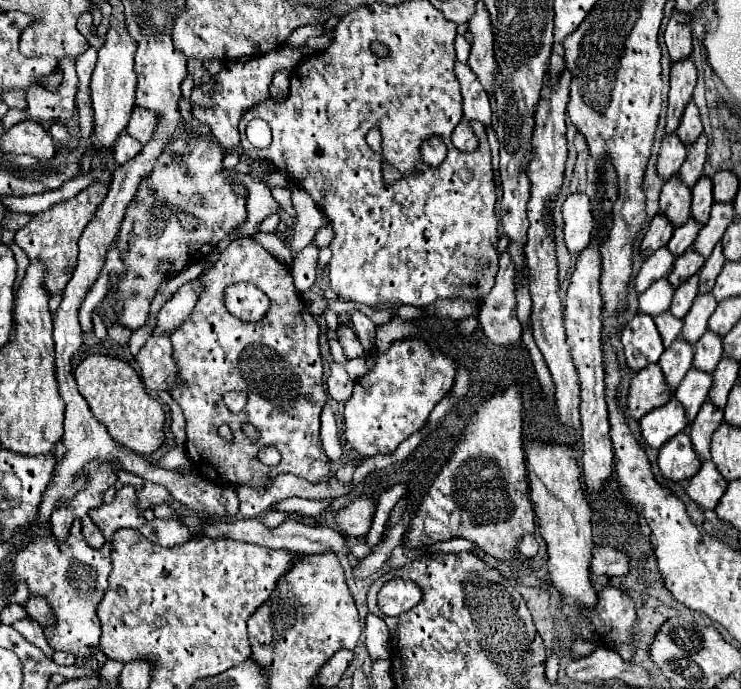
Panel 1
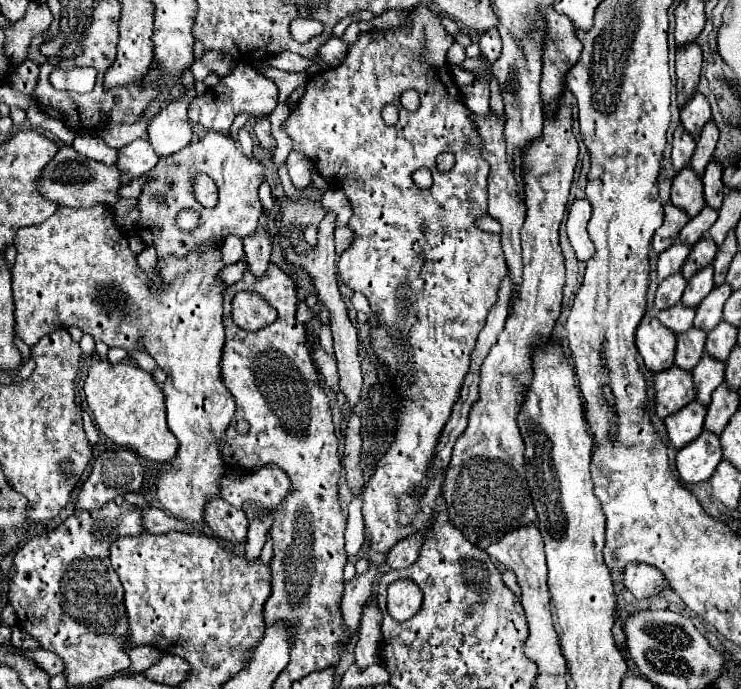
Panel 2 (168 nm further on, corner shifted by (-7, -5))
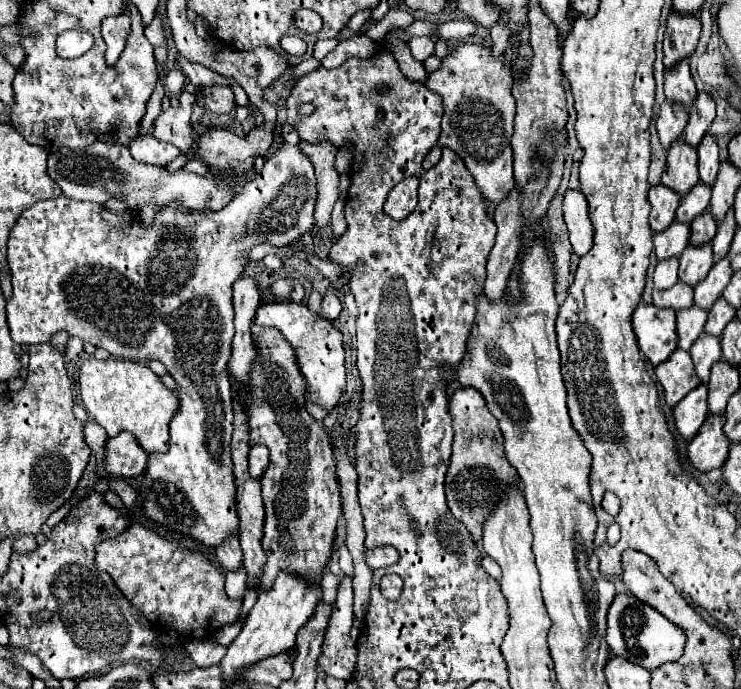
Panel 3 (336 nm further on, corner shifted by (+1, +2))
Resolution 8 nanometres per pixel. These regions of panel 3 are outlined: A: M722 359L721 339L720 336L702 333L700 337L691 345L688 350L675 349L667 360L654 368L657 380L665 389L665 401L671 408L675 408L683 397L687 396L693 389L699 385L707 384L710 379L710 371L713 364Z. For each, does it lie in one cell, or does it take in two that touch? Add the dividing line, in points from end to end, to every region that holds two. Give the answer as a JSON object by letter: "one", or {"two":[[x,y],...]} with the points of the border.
{"A":{"two":[[688,350],[693,368],[702,383]]}}

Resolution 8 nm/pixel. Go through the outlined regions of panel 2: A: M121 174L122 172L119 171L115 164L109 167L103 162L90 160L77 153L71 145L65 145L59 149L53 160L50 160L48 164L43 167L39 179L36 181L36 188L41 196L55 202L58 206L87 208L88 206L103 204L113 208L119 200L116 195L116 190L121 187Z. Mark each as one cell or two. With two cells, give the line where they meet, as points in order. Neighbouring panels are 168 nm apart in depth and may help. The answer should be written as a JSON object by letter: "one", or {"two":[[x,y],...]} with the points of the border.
{"A":"one"}

